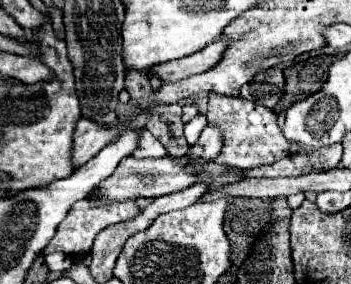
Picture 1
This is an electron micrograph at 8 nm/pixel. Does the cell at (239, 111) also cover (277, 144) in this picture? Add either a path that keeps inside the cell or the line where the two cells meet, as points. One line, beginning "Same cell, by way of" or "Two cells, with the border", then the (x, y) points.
Same cell, by way of (247, 135)

